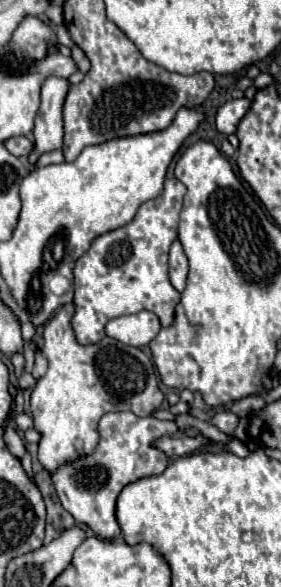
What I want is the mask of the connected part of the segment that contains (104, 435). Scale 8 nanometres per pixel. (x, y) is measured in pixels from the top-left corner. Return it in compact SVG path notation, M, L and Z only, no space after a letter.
M109 412L99 422L99 446L93 454L61 466L53 476L53 488L61 506L81 524L89 526L99 538L115 540L121 536L121 528L115 518L115 500L123 486L153 474L161 474L167 466L167 456L161 456L153 448L153 440L161 436L177 434L174 421L159 420L155 416L135 416L133 412Z

